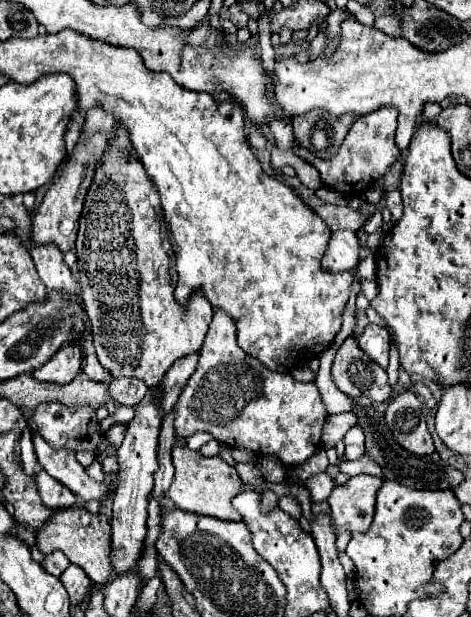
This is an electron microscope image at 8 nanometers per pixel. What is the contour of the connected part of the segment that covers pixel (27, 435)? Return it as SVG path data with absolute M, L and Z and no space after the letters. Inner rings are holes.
M28 424L24 427L22 437L20 439L20 448L24 471L28 475L35 475L35 467L38 466L38 460L35 455L32 433Z

